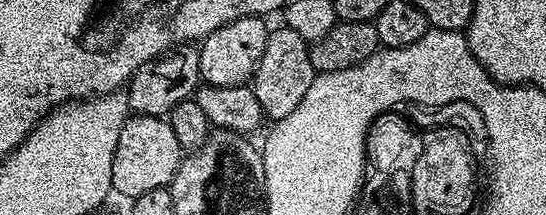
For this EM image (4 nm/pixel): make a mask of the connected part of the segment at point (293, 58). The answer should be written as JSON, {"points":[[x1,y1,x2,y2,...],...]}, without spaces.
{"points":[[278,26,270,31,267,46,263,50,263,58,259,58,251,81,255,98,259,98,259,106,263,106,270,121,276,122,287,118,287,114,291,114,291,110,295,110,295,106,299,106,299,102,303,102,303,97,307,95,315,75,309,49,310,45,303,38,299,38,295,30]]}

